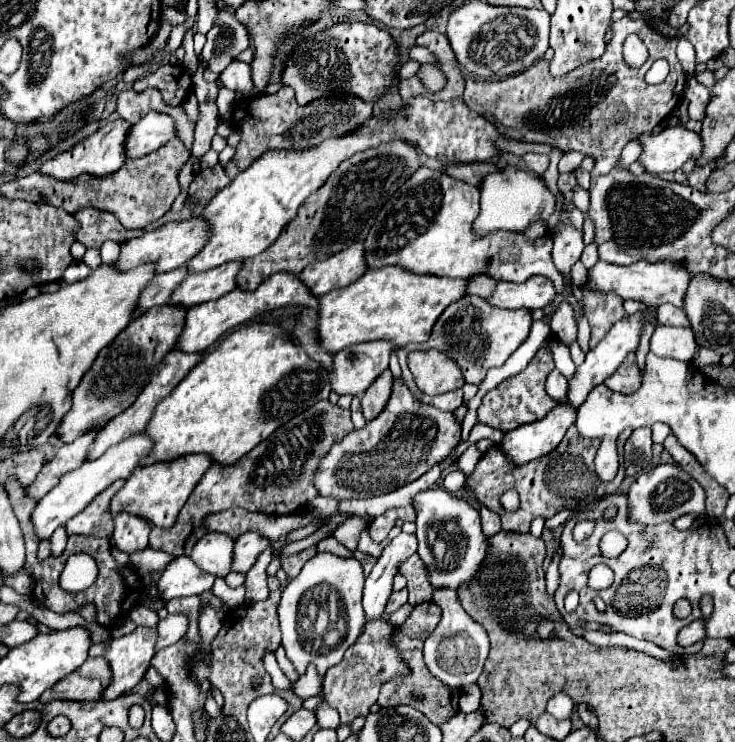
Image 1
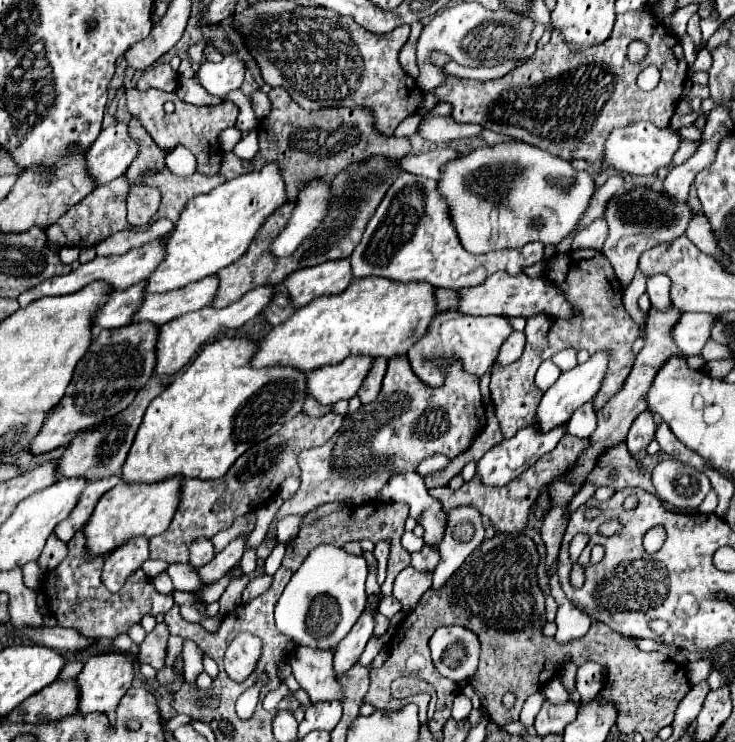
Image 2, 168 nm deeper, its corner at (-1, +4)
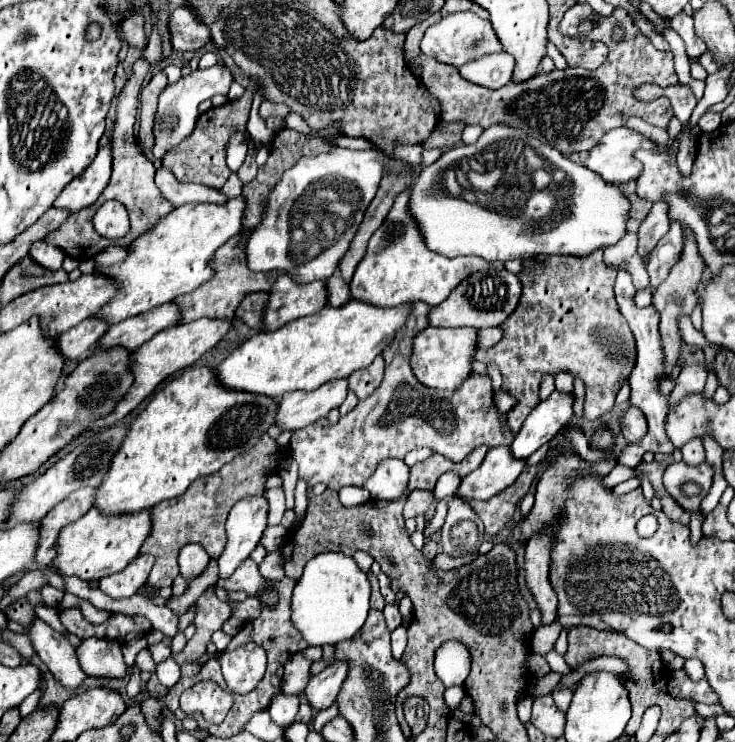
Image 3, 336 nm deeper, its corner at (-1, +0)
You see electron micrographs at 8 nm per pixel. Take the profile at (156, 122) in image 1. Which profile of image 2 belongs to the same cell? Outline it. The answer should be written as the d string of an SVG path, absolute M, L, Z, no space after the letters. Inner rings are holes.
M129 124L103 128L87 156L89 174L93 174L99 184L107 184L127 172L129 164L137 156L137 150L139 144L129 134Z

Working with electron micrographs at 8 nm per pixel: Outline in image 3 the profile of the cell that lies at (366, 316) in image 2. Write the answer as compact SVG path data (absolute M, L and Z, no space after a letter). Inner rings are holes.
M349 300L341 308L325 306L313 316L293 320L275 332L261 332L245 340L215 368L217 380L229 390L281 398L293 390L311 392L325 382L349 378L353 370L369 366L389 346L395 332L405 324L409 306L381 310L355 300Z

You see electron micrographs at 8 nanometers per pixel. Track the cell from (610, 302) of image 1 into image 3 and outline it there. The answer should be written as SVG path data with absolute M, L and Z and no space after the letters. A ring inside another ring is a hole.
M597 250L587 258L575 258L575 256L525 258L523 270L517 276L523 286L521 302L517 304L517 310L499 326L503 330L503 338L495 346L487 350L479 350L475 354L479 362L485 362L485 364L495 362L499 366L503 374L503 388L517 398L517 406L507 414L513 434L517 434L517 430L521 428L529 412L540 402L539 386L545 374L555 376L559 372L569 372L571 376L579 376L587 388L585 420L601 418L605 412L613 408L615 396L621 384L631 376L631 370L637 360L633 332L629 330L629 324L621 316L615 302L615 294L613 294L617 272L605 266L603 250Z

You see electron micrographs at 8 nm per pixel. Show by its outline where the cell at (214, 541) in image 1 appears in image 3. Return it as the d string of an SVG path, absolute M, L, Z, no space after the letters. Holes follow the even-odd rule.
M185 544L179 554L179 570L185 580L191 580L199 576L209 564L209 554L203 546L197 544Z

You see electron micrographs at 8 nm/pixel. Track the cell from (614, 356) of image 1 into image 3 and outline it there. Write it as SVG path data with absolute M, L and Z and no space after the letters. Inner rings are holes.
M555 390L547 400L539 402L537 408L527 416L509 446L511 454L517 460L529 458L535 450L547 444L571 418L573 394L561 394Z

